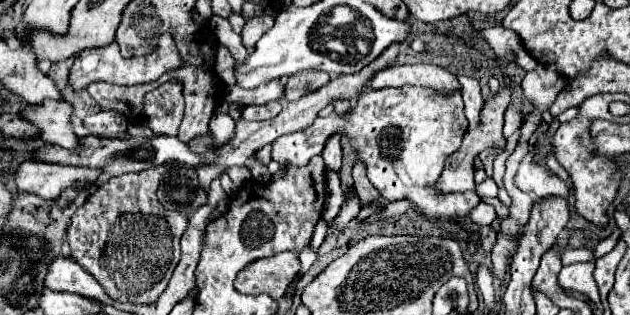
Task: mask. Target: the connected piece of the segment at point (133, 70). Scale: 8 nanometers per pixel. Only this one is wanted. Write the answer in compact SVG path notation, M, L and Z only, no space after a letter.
M169 33L160 35L156 49L150 55L144 57L130 57L124 59L120 55L120 47L116 41L112 41L106 47L96 47L96 49L86 49L76 57L76 63L70 73L70 85L74 89L82 89L94 81L106 81L106 83L116 83L116 85L142 85L142 83L152 83L160 75L172 69L180 69L184 65L182 57Z

